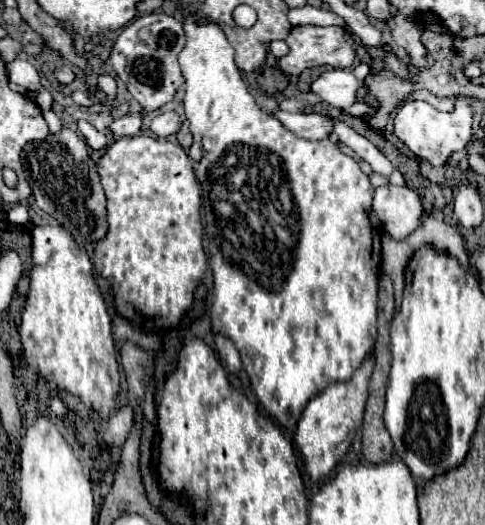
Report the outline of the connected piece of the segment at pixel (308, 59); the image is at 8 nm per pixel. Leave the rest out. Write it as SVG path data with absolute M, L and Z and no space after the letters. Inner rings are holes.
M295 26L291 28L289 36L285 38L289 52L279 58L279 68L287 74L287 76L299 76L305 68L313 68L313 66L333 66L333 68L351 68L355 62L355 48L347 42L345 38L345 30L339 26Z

